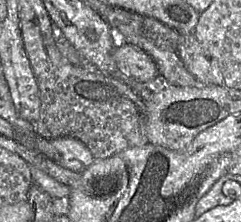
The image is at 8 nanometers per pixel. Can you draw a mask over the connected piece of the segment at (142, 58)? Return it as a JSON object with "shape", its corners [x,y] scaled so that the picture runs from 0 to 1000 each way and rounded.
{"shape":[[[552,203],[477,212],[469,257],[490,302],[577,374],[622,374],[664,342],[635,261]]]}

